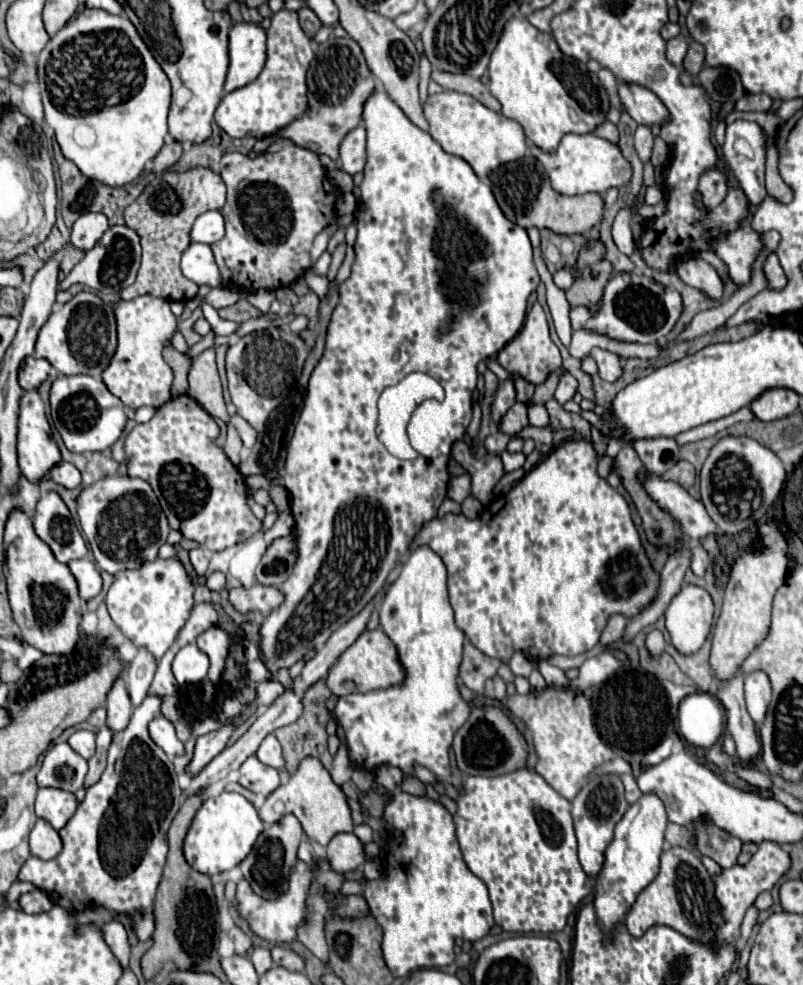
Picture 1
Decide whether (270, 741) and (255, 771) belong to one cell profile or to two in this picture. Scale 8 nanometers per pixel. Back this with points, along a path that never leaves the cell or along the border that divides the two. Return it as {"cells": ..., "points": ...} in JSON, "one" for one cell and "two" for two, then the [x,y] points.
{"cells":"two","points":[[256,757],[264,765],[273,767],[283,776]]}

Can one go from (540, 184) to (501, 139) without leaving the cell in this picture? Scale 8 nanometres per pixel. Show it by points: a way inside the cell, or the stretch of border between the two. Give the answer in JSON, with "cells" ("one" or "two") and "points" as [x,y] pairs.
{"cells":"two","points":[[488,181],[488,176],[494,169],[497,169],[504,163],[517,161],[528,152]]}

